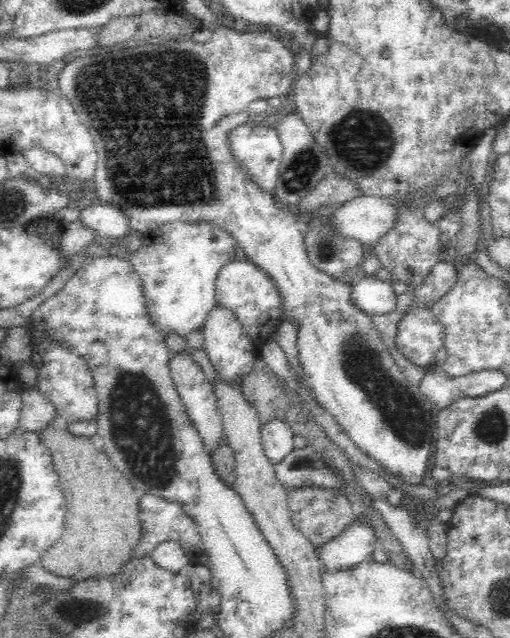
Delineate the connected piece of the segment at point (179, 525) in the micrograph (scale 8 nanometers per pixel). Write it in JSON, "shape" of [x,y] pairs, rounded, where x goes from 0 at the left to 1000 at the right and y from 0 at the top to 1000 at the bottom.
{"shape":[[[276,776],[275,784],[275,818],[278,824],[276,854],[267,864],[267,875],[292,871],[296,862],[316,850],[341,846],[357,856],[361,865],[378,868],[400,868],[396,846],[378,815],[355,798],[347,787],[333,787],[324,781],[304,776]]]}

